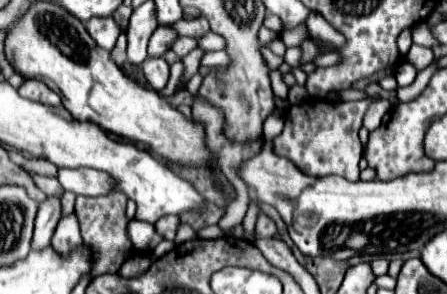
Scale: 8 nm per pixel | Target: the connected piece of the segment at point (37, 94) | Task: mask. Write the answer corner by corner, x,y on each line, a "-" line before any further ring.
26,79
18,89
18,93
26,99
32,99
44,105
60,105
60,97
52,89
48,89
42,81
36,81
36,79

